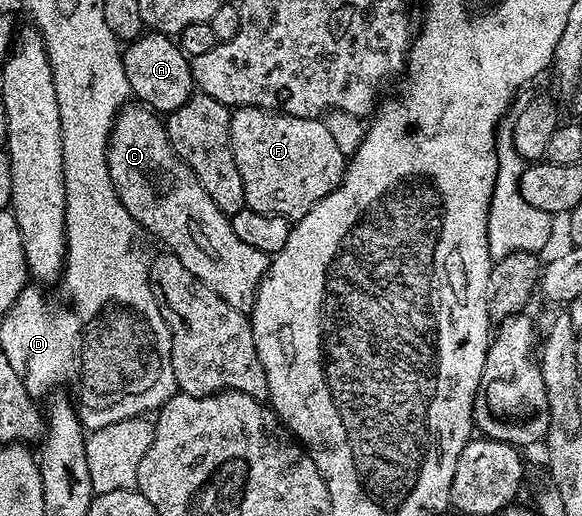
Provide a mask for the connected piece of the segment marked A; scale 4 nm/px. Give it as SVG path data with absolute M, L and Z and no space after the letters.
M153 30L143 31L135 40L129 41L122 54L124 74L128 74L131 93L158 114L175 112L188 102L190 96L195 95L190 61L191 57L185 56L171 37L165 32Z

